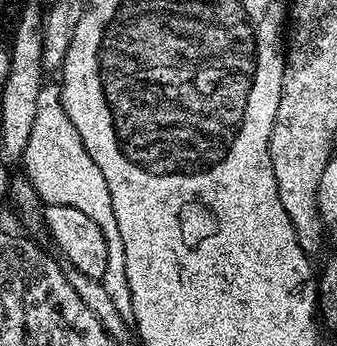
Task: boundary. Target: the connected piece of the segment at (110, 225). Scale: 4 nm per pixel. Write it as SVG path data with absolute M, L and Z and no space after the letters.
M44 83L37 98L37 119L33 122L33 131L29 134L29 146L21 161L25 178L30 181L39 198L46 204L73 206L88 214L93 222L101 227L105 235L108 266L105 268L102 282L110 295L119 315L130 327L134 327L136 315L133 314L132 291L129 290L127 263L125 262L125 244L118 229L116 214L113 212L112 195L109 194L109 182L101 172L97 162L89 154L77 126L69 120L63 105L63 89L58 83Z

